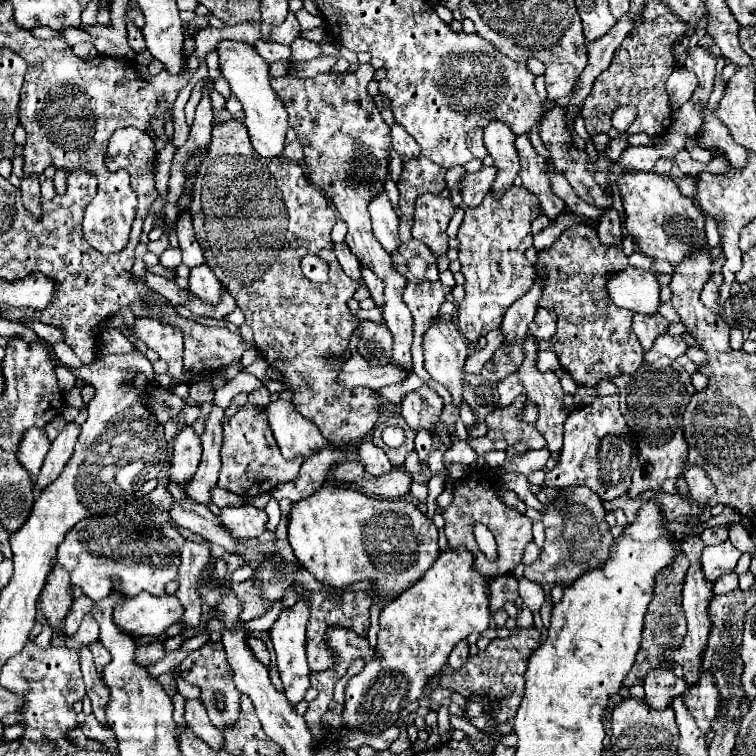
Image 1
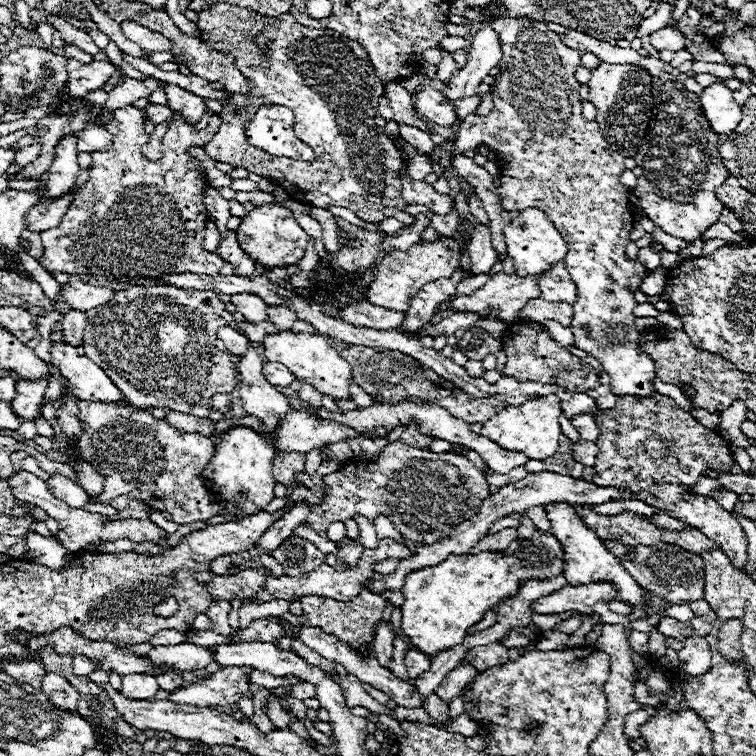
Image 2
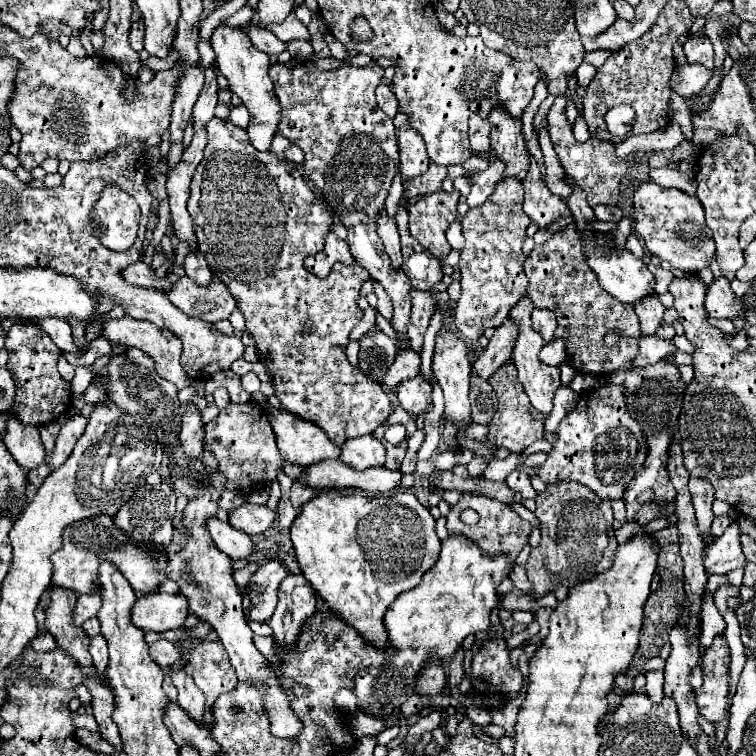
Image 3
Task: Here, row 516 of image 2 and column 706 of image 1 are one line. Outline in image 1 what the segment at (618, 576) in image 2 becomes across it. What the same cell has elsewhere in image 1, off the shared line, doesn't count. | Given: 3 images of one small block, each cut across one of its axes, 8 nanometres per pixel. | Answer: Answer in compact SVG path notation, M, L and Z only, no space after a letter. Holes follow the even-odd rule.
M730 540L716 546L706 546L702 552L704 578L716 582L716 578L720 578L722 574L730 574L736 568L740 556L740 550L736 550Z

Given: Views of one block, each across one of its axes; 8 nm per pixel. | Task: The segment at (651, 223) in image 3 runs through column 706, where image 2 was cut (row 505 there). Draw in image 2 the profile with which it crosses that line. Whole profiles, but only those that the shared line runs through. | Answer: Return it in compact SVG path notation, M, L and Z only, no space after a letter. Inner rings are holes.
M236 426L222 436L216 454L210 458L208 466L204 468L204 474L212 478L216 490L222 494L226 502L226 510L222 514L248 516L258 510L264 510L274 500L274 486L276 486L272 474L274 456L276 450L270 438L262 436L260 432L254 432L252 428Z

